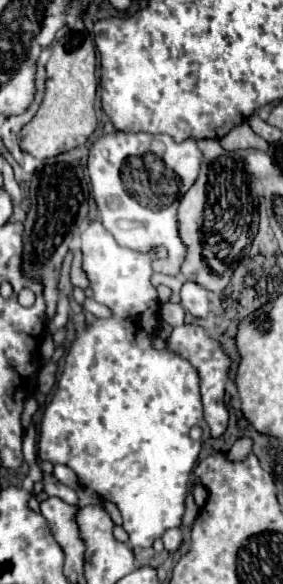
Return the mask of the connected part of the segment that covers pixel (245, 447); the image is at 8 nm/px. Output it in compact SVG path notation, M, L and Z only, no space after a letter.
M245 436L243 438L237 438L235 444L231 446L229 454L227 454L229 460L243 460L251 452L251 446L253 446L253 442L245 442Z

